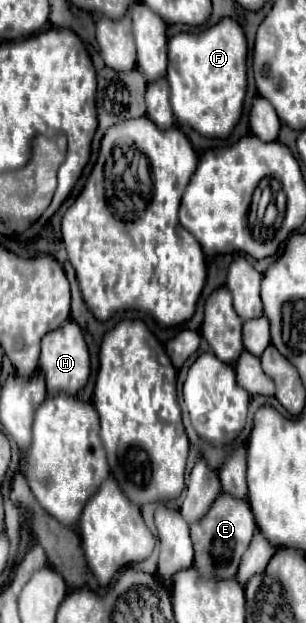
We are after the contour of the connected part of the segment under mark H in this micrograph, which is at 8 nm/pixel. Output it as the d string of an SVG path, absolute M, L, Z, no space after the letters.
M69 319L59 329L47 333L41 339L41 357L39 357L39 369L45 373L47 381L47 393L57 395L57 391L65 391L69 395L77 395L77 391L87 383L89 379L89 351L83 337L81 327Z

